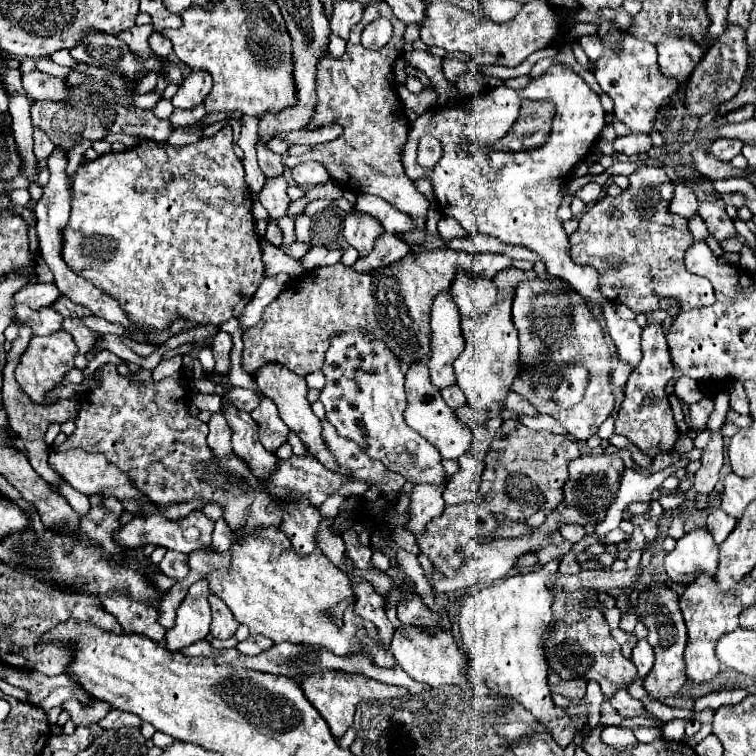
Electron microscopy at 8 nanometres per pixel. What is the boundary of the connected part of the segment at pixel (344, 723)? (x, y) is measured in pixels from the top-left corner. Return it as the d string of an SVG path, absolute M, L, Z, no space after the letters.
M325 671L323 675L307 677L301 683L301 689L303 689L305 697L311 701L311 705L321 713L321 717L329 725L329 729L331 729L331 733L333 733L335 739L341 739L345 735L345 731L353 725L355 707L359 703L397 699L397 697L407 697L409 695L409 691L403 689L403 687L387 685L387 683L381 683L381 681L363 677L363 675L349 675L349 673L337 673L337 671Z

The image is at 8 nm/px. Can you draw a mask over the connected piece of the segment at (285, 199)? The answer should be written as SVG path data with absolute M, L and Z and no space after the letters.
M273 177L267 179L265 189L259 193L259 201L269 211L269 217L273 221L287 217L287 207L291 205L291 199L285 189L287 189L287 181L283 177Z

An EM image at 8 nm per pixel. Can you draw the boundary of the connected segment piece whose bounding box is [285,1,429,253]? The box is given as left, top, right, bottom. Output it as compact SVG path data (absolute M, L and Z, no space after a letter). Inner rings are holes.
M371 3L365 7L363 19L359 25L351 29L351 37L347 41L347 51L341 59L331 59L325 55L317 65L317 109L311 119L311 127L321 127L329 123L339 123L345 131L339 139L315 145L313 151L303 157L291 157L285 161L289 169L301 165L303 161L321 163L333 181L341 183L345 191L371 193L383 197L397 211L409 215L413 219L413 229L403 233L401 239L411 247L413 253L423 249L425 241L425 221L429 201L415 189L413 181L405 175L401 165L401 151L407 141L409 121L405 117L405 107L395 93L395 77L393 77L393 61L403 55L403 31L405 25L393 15L391 7L383 3ZM385 17L393 25L391 41L379 49L369 51L361 45L361 31L367 23Z

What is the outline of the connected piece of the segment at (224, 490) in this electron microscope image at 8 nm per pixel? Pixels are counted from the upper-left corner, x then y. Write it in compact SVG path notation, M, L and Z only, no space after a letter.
M103 365L99 375L99 385L85 393L85 401L81 401L79 415L75 419L75 433L65 439L59 447L53 447L53 451L69 451L69 449L85 449L85 451L97 451L103 453L109 463L121 467L149 495L153 503L167 505L167 503L183 503L191 499L205 499L209 503L217 503L223 507L223 519L229 523L229 527L237 535L253 533L257 527L279 527L281 525L281 507L277 507L277 499L285 497L289 493L301 493L305 495L313 507L319 507L331 493L335 493L343 483L351 481L341 475L333 475L333 471L325 469L313 455L307 453L307 457L293 455L287 461L279 461L279 469L273 473L269 485L263 485L257 477L251 475L245 461L241 461L235 455L229 455L223 461L215 461L215 455L209 451L205 439L207 439L207 423L193 419L187 413L187 389L179 385L181 373L177 371L173 377L167 377L159 383L151 379L151 371L143 369L135 375L135 383L121 377L115 365Z

